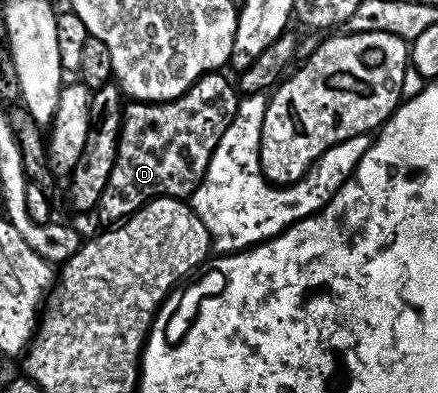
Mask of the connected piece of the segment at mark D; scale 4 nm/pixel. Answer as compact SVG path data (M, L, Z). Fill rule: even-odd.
M224 74L204 75L183 97L170 103L142 103L133 101L126 106L125 120L119 141L119 157L115 161L115 173L107 181L107 193L99 208L99 216L105 225L120 225L132 219L138 211L149 206L154 199L188 200L197 191L223 133L237 116L239 91L224 79ZM181 127L181 144L177 151L173 143L165 139Z

